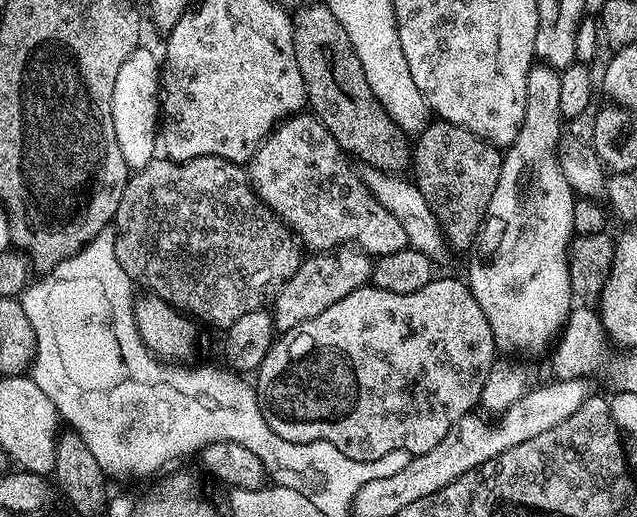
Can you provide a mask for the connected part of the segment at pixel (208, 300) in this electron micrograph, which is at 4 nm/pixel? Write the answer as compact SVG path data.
M167 156L153 158L150 164L146 164L129 177L126 188L122 192L122 200L118 200L114 229L118 264L122 264L126 276L131 278L137 287L144 286L140 288L149 294L157 294L180 313L189 315L201 323L204 321L212 326L220 326L219 328L234 324L234 320L238 320L238 316L246 316L246 312L265 309L275 299L276 293L290 280L290 276L294 276L294 272L300 267L302 261L301 243L296 235L277 218L274 211L257 196L252 189L252 183L248 181L245 167L239 162L222 160L218 156L202 156L185 162L173 162Z

